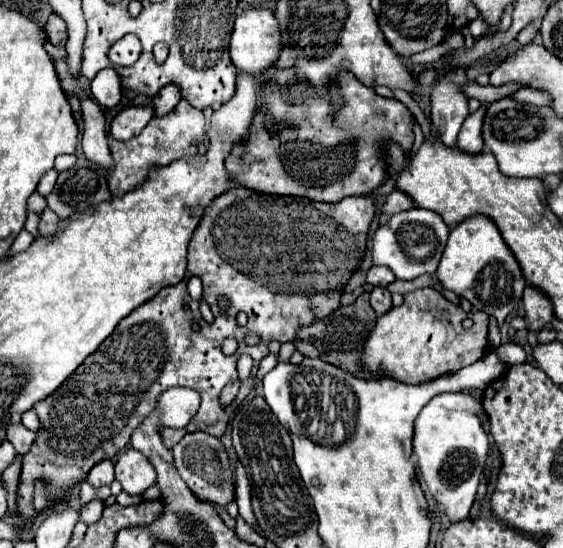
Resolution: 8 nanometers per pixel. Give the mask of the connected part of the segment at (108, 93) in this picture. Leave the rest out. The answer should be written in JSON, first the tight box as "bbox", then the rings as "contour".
{"bbox":[90,67,124,107],"contour":[[[112,67],[102,69],[90,81],[90,91],[92,91],[94,101],[98,101],[98,105],[116,107],[124,97],[124,93],[122,93],[122,77]]]}

